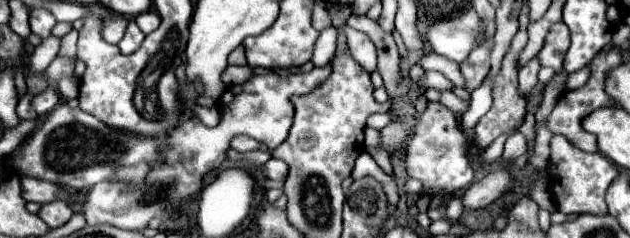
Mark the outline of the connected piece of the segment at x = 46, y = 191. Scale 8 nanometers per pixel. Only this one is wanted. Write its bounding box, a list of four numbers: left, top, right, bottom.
[22,177,60,203]

